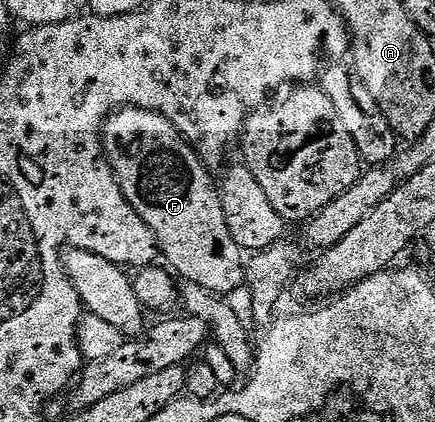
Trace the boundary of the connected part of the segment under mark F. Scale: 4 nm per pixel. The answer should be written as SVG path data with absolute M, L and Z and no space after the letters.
M138 107L118 110L105 120L103 158L117 176L117 184L121 186L123 197L129 202L133 212L149 227L158 252L163 259L165 255L166 261L170 263L168 266L178 276L181 274L185 283L199 284L214 295L225 297L229 295L228 291L233 291L246 282L246 264L241 263L243 250L228 232L218 184L215 179L213 183L208 169L201 164L202 156L178 135L176 127L168 119L154 111Z

